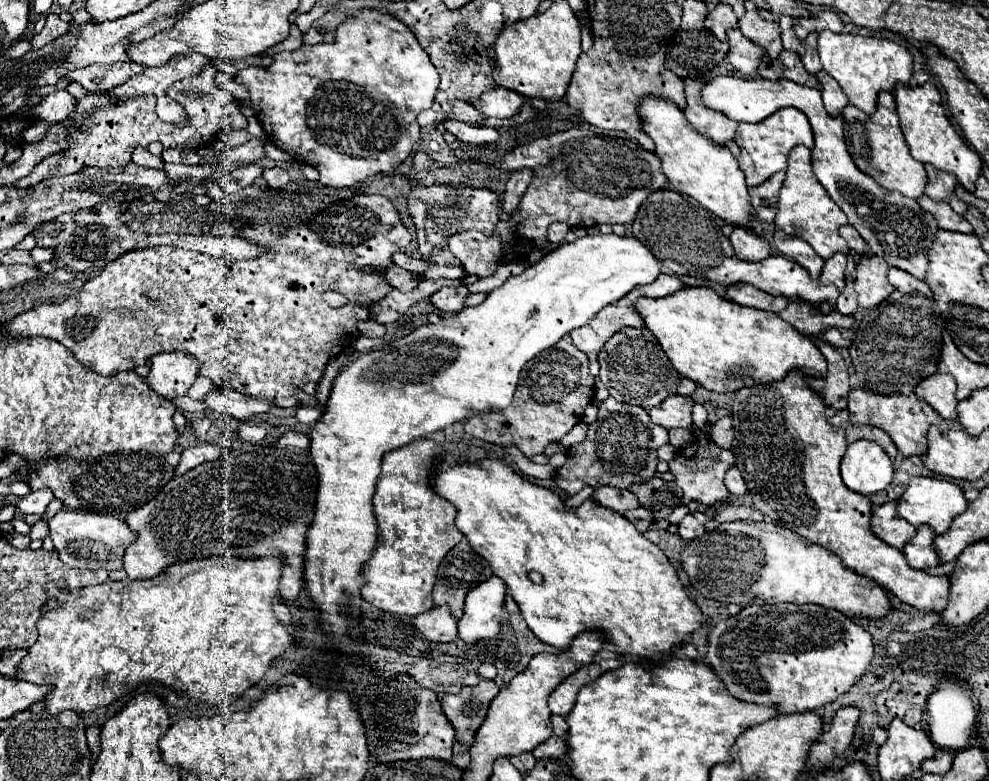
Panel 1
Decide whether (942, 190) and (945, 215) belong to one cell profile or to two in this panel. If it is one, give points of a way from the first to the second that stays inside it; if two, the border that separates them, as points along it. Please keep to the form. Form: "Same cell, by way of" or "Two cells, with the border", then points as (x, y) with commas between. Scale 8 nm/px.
Two cells, with the border (925, 194), (931, 197), (931, 200), (948, 202), (956, 213), (964, 216)

